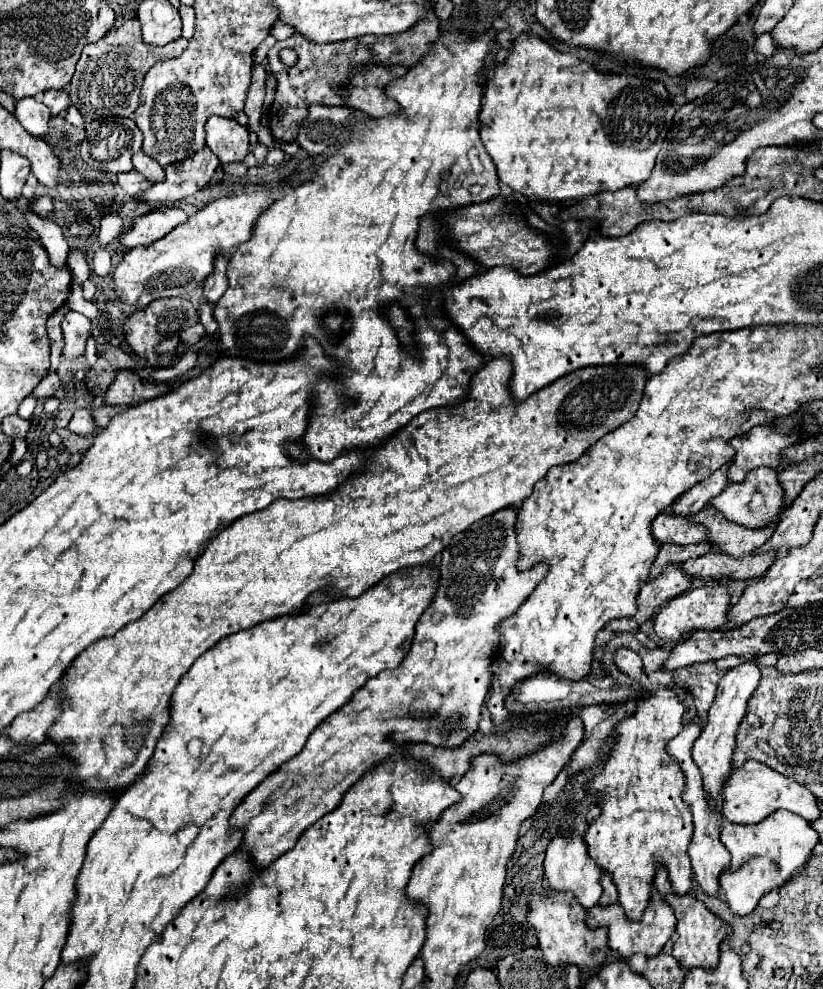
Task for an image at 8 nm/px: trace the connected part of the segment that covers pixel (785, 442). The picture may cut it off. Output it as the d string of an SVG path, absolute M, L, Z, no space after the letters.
M755 426L747 434L737 436L731 440L735 448L733 466L729 470L731 482L741 482L745 474L753 468L767 466L767 468L783 468L783 448L797 444L795 436L787 436L787 432L775 432L769 426Z

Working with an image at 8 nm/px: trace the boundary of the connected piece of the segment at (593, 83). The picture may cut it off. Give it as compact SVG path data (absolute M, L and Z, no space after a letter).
M521 34L515 40L513 50L509 52L509 56L503 64L495 64L493 60L491 60L491 64L487 64L487 68L491 68L491 72L489 72L489 84L485 90L483 108L481 108L481 116L479 116L481 118L481 140L483 140L483 146L487 148L487 152L491 154L493 162L497 166L499 180L503 184L507 184L509 188L513 188L515 192L519 192L531 200L573 202L573 200L581 200L581 198L597 194L597 192L605 192L605 190L615 192L619 188L645 182L651 174L651 168L655 166L655 156L661 150L665 134L671 126L675 108L669 102L669 94L661 82L639 80L639 78L629 78L629 76L615 76L615 74L601 74L601 72L593 70L591 66L581 66L583 70L577 70L577 68L573 68L577 64L581 64L581 62L575 56L561 54L561 52L553 50L547 42L543 42L535 36L527 36L527 34Z

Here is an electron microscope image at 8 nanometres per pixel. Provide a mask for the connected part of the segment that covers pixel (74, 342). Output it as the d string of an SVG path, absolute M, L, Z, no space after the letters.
M69 312L63 318L61 328L63 328L63 338L65 338L63 356L67 358L81 356L85 352L85 338L91 332L91 320L79 312Z

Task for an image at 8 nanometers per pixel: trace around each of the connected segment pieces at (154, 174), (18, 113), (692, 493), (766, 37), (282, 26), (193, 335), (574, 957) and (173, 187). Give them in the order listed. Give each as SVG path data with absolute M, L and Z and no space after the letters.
M139 150L135 156L133 156L133 164L135 164L135 170L137 172L141 172L143 176L147 176L151 182L159 182L161 180L161 170L163 170L163 166L155 160L155 158L151 158L151 156L147 156L143 150Z
M23 98L15 102L13 116L17 122L33 136L43 136L47 132L47 122L51 118L49 108L39 98Z
M725 464L705 482L695 484L693 488L687 490L687 494L677 498L677 502L671 506L671 512L681 516L691 516L693 512L701 512L709 504L709 500L715 498L727 484L729 480L727 480L727 464Z
M765 32L763 36L759 36L757 38L757 42L755 42L755 50L757 50L757 54L761 54L761 56L771 56L773 52L775 52L775 40L773 40L773 36L771 36L771 32Z
M277 20L275 24L272 26L270 34L275 36L275 38L279 41L285 40L291 37L295 33L293 27L281 22L281 20Z
M195 324L195 326L187 328L187 330L183 330L179 336L181 336L181 342L185 342L187 346L191 346L191 344L199 342L205 336L205 328L203 328L203 324Z
M531 892L529 898L529 912L527 912L529 926L535 928L539 948L551 966L561 964L577 964L577 966L589 966L589 970L599 968L605 964L605 950L607 946L607 930L597 928L591 930L585 924L585 908L571 896L571 892L547 892L537 894Z
M205 146L203 152L193 152L187 160L165 166L165 180L147 188L141 198L149 202L181 200L205 188L213 172L219 166L219 158Z

